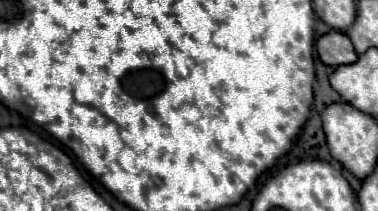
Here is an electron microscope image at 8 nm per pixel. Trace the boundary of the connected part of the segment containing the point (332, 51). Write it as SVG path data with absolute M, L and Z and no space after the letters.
M331 31L317 39L317 53L325 65L349 65L357 61L357 53L345 33Z

